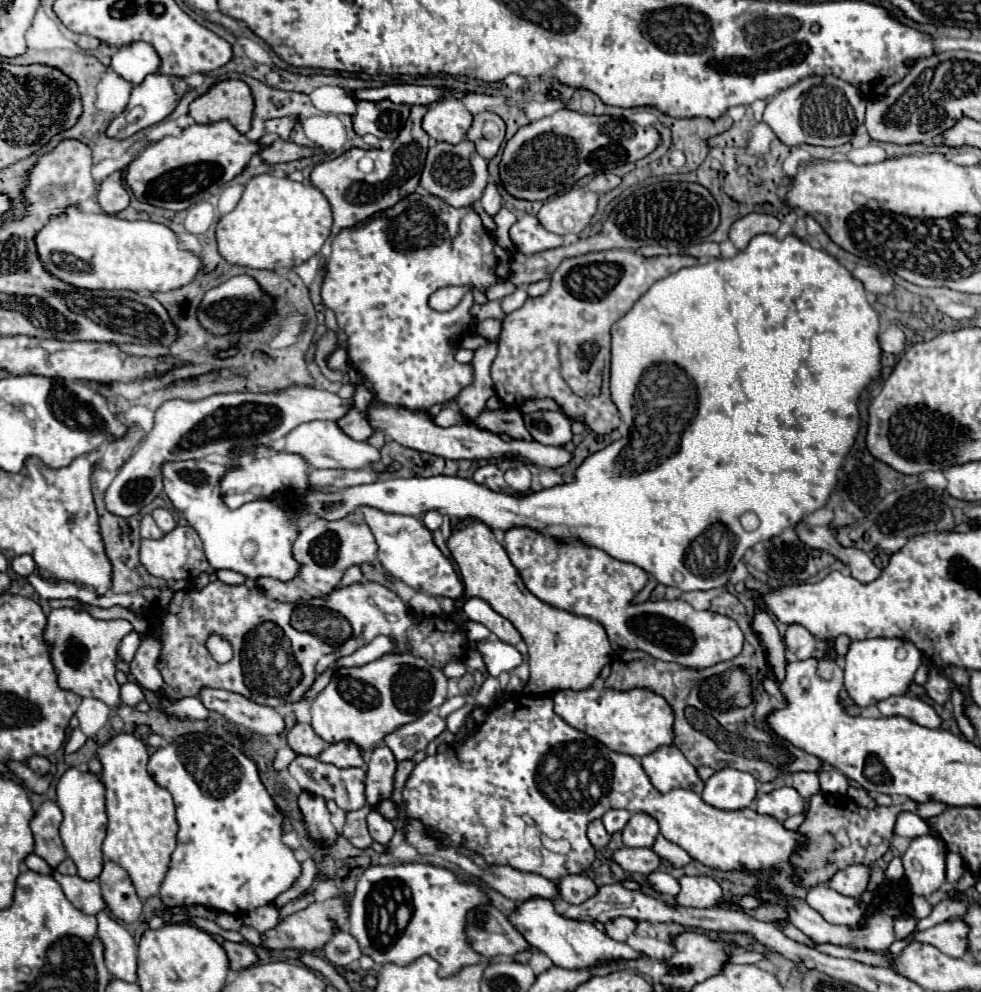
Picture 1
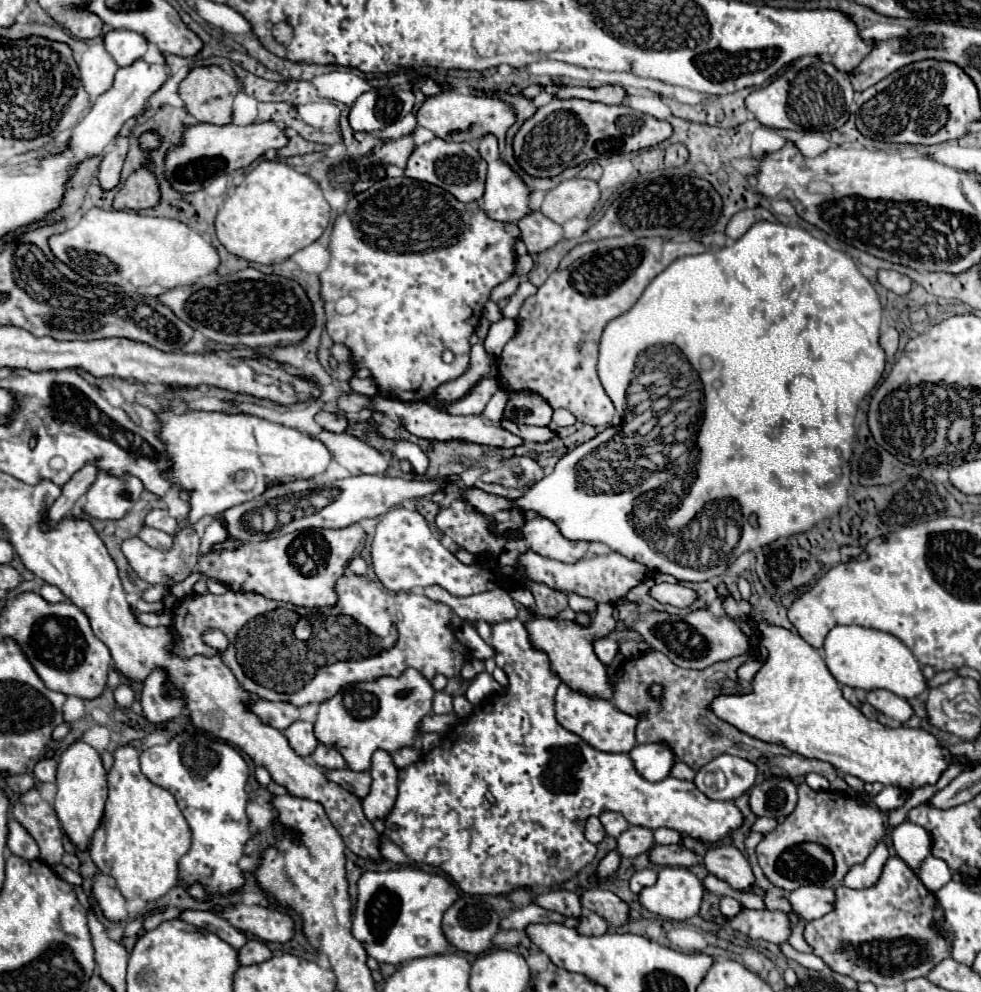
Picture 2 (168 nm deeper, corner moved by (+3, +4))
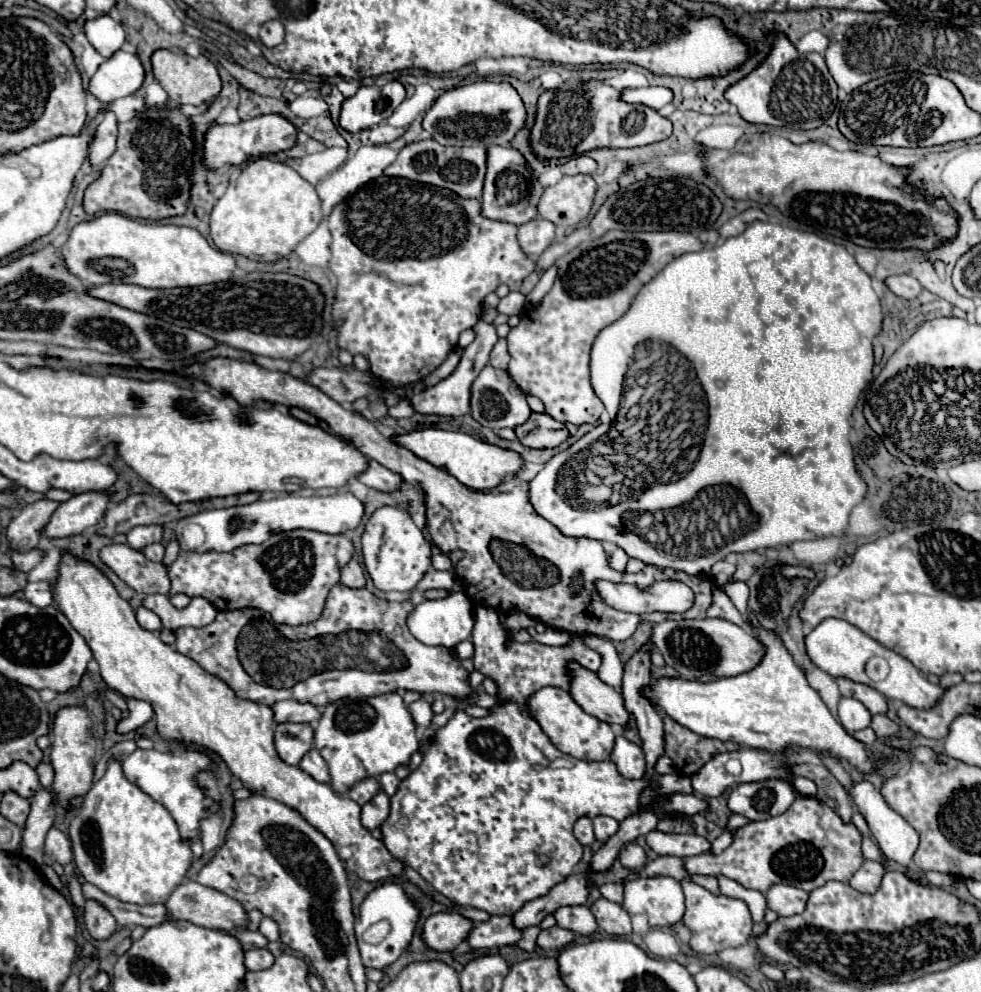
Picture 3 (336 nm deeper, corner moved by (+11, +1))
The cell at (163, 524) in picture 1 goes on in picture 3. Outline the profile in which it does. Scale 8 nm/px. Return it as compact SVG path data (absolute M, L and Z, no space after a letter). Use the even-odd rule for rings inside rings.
M135 526L127 532L127 544L135 550L143 550L147 544L161 540L161 526Z

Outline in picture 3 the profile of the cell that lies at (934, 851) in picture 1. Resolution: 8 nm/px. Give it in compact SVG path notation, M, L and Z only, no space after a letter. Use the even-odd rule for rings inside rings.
M853 780L853 784L849 786L849 796L857 808L857 812L863 814L873 838L877 840L881 852L893 860L893 862L899 862L903 866L909 866L911 864L911 858L919 846L919 836L915 832L915 828L911 828L911 824L907 824L907 820L903 820L903 816L899 816L893 808L889 808L889 804L885 802L885 798L881 796L881 792L867 780Z

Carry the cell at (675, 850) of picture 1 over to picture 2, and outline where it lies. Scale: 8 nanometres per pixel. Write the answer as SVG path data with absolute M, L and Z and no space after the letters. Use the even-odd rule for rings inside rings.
M655 829L653 835L655 835L655 843L659 845L673 845L681 841L681 835L673 829Z

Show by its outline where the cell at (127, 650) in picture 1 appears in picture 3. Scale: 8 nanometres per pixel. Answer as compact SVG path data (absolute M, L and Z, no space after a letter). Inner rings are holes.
M139 606L139 608L135 610L135 614L137 614L137 622L139 622L145 630L161 630L161 620L159 620L159 616L157 616L155 612L151 612L149 608Z

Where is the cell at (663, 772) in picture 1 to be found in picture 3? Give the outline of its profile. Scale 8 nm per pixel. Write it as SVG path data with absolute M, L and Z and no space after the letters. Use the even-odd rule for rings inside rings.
M625 736L615 738L615 746L611 752L611 762L619 768L621 776L631 780L639 780L645 776L645 756L639 744L627 740Z

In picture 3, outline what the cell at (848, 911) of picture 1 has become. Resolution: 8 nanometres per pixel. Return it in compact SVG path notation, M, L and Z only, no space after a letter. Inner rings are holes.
M773 884L765 892L765 902L767 908L777 912L779 916L793 916L805 910L807 892L789 884Z

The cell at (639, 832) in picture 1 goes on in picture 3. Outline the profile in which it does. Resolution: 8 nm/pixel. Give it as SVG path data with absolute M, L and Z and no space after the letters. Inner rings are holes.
M629 842L621 848L619 852L619 862L623 864L623 868L627 870L637 870L637 868L643 868L647 864L647 854L645 850L635 844L635 842Z

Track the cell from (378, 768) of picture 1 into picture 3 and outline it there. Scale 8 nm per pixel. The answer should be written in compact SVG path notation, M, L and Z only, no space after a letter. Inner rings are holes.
M379 790L379 794L363 806L363 814L361 814L361 822L367 830L373 830L373 828L379 828L389 816L389 796Z

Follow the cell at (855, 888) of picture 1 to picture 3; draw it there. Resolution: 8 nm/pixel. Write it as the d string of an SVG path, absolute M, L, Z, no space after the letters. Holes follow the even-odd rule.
M865 860L863 866L851 876L849 884L859 890L859 892L865 892L865 894L875 894L881 886L881 880L883 880L883 874L885 874L885 868L879 864L879 862L871 862L871 860Z

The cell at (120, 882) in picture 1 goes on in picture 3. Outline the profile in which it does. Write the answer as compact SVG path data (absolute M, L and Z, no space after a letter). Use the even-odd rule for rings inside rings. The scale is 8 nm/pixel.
M87 900L85 926L87 926L87 930L89 930L93 940L107 940L115 932L117 922L99 902Z

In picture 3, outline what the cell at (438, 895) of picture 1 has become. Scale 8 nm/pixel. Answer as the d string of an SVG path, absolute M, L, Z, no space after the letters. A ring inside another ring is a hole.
M383 882L381 886L377 886L377 888L365 898L365 902L363 902L363 906L361 906L361 914L359 914L357 922L355 922L355 936L357 936L357 942L359 942L359 950L361 950L361 958L363 958L365 968L379 968L379 970L383 970L385 966L393 964L393 962L405 952L405 948L407 948L407 944L409 944L411 936L413 936L417 918L419 918L419 910L417 910L417 908L413 906L413 902L405 896L405 892L403 892L401 886L397 886L397 884L393 884L393 882ZM379 920L387 920L389 926L391 926L391 930L389 930L389 934L385 936L385 940L383 940L381 944L371 946L371 944L367 944L361 936L363 936L363 932L365 932L371 924L375 924L375 922L379 922Z

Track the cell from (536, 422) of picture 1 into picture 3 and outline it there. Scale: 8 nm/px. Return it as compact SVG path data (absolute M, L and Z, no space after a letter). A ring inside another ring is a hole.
M487 364L479 376L471 384L471 416L485 428L501 430L501 428L515 428L523 422L527 422L531 414L531 408L525 400L525 394L521 388L511 380L511 376L505 370L497 370L491 364Z

